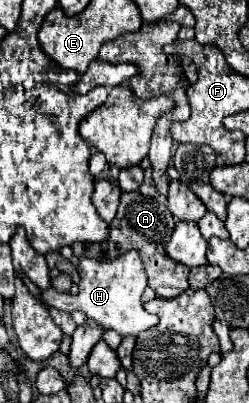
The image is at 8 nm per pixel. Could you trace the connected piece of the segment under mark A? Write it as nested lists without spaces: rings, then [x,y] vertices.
[[[123,192],[117,216],[109,224],[109,240],[105,240],[103,244],[73,244],[73,252],[75,256],[111,260],[127,250],[137,250],[143,258],[149,286],[157,292],[159,298],[175,298],[189,288],[189,282],[187,282],[189,268],[169,258],[165,250],[169,244],[169,236],[173,234],[173,226],[175,226],[175,220],[165,202],[161,202],[159,198],[143,196],[141,192]]]

